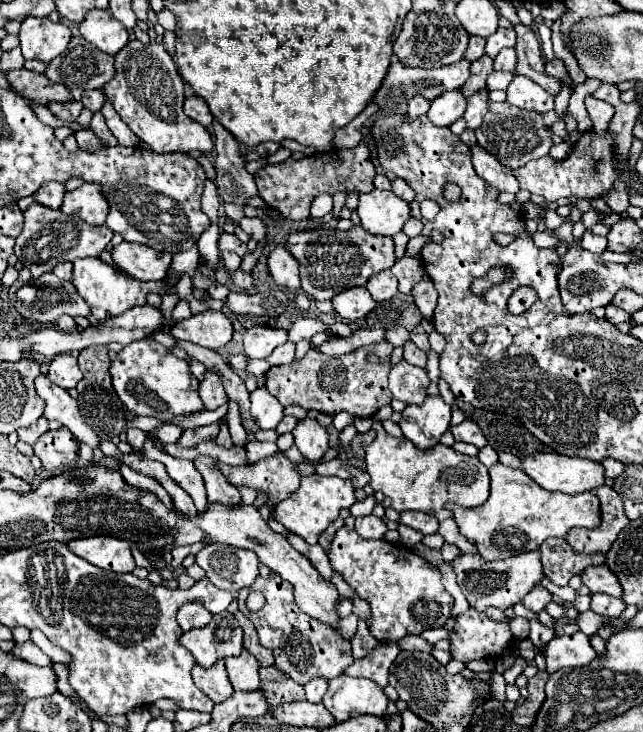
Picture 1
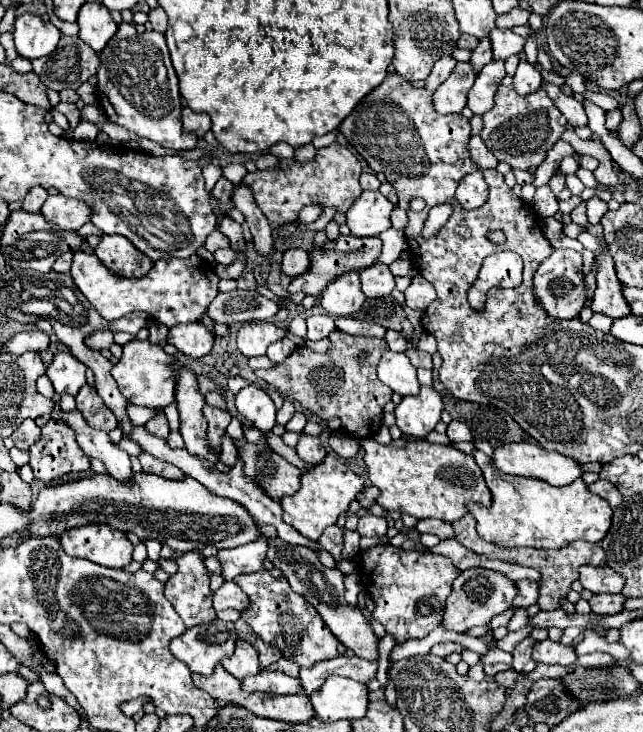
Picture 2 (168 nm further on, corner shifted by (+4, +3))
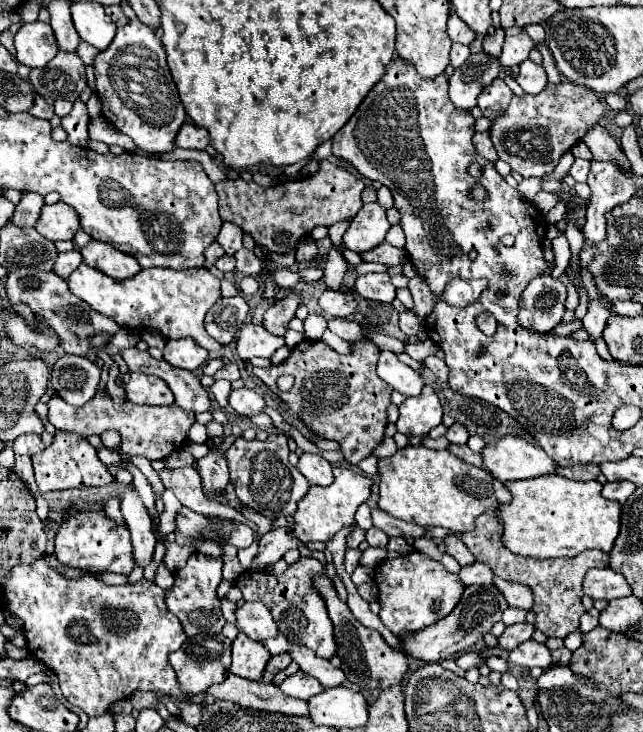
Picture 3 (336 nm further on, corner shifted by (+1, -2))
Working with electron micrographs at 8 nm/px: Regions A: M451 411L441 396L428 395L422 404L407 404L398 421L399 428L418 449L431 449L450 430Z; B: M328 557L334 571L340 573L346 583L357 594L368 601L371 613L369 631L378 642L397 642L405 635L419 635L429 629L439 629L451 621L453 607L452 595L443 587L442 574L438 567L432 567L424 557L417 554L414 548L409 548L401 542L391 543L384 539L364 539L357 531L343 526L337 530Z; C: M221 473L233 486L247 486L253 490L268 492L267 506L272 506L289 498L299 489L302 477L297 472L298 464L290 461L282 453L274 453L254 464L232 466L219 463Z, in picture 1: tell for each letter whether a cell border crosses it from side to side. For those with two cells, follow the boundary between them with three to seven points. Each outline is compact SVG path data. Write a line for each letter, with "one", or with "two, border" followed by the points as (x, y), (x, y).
A: one
B: one
C: one

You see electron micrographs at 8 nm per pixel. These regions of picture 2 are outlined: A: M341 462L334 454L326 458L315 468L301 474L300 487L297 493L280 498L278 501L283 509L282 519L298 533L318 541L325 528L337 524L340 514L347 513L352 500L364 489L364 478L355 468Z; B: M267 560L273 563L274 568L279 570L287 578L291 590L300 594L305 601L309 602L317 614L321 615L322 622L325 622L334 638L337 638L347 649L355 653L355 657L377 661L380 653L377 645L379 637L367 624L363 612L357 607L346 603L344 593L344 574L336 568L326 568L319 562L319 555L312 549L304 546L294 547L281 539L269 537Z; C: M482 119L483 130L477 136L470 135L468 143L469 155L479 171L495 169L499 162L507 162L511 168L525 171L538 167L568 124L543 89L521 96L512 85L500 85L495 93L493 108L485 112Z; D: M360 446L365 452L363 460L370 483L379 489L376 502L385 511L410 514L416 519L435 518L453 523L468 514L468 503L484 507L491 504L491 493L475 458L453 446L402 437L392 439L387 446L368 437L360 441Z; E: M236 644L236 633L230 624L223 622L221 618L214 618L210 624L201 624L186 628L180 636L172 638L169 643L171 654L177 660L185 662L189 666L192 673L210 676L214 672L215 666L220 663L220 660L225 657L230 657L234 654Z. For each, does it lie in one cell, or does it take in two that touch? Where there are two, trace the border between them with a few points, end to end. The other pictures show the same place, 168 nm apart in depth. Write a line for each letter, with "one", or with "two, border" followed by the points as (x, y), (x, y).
A: one
B: one
C: two, border (480, 135), (482, 142), (498, 162)
D: one
E: one

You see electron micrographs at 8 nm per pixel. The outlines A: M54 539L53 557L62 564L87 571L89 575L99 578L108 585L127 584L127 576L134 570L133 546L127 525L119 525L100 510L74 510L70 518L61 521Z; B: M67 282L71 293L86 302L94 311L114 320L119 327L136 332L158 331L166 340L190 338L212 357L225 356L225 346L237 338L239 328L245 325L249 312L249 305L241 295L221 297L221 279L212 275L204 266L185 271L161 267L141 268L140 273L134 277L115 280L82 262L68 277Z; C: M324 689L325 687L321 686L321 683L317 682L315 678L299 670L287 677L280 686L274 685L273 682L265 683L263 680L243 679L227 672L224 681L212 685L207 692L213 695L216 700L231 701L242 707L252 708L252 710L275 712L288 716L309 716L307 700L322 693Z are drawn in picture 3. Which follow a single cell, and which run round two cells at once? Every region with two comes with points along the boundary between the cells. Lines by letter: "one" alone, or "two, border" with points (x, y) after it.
A: two, border (89, 573), (115, 572), (126, 576)
B: two, border (221, 298), (207, 311), (203, 319), (203, 328), (217, 342), (224, 346)
C: two, border (279, 686), (286, 694), (306, 700)

